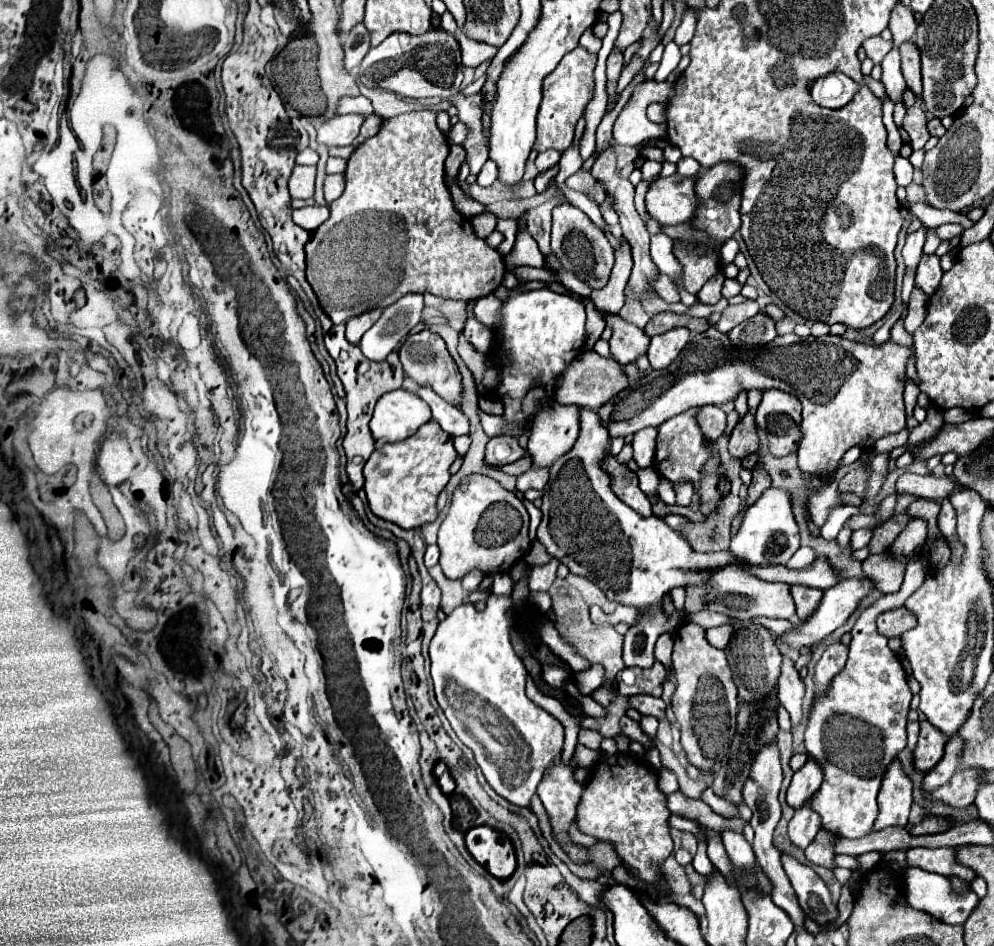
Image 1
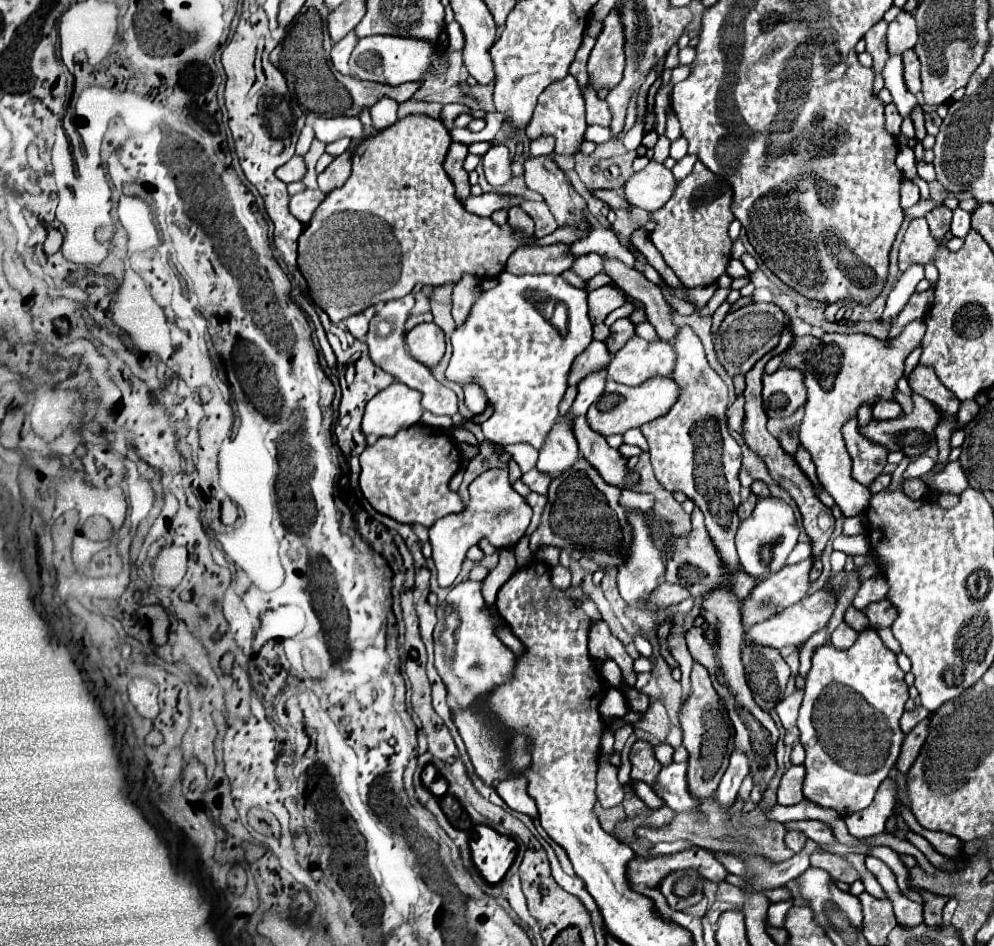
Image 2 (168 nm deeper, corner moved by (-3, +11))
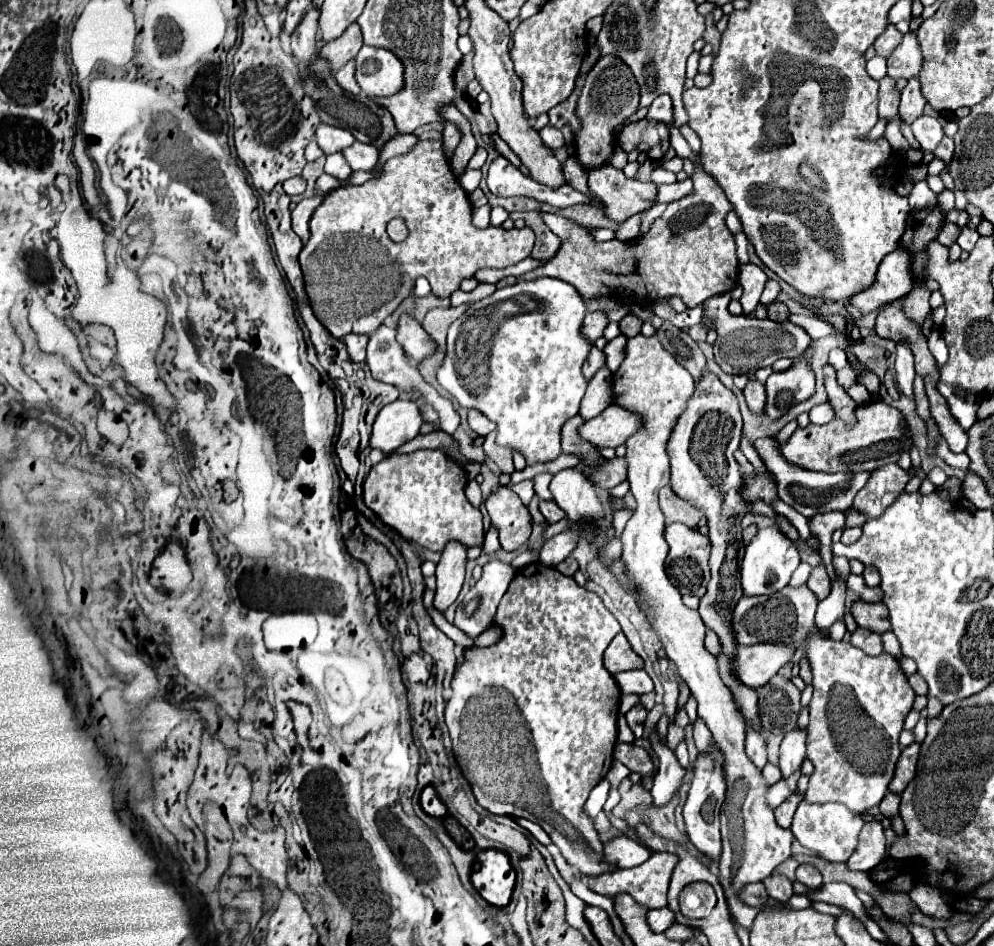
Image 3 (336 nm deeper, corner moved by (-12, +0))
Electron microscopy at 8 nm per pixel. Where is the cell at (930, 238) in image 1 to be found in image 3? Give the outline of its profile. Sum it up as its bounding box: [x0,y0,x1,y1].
[938,223,960,247]

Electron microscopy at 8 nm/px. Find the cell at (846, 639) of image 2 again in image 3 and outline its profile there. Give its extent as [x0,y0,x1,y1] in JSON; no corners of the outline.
[850,627,884,655]

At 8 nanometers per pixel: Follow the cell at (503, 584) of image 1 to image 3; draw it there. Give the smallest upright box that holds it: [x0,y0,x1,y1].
[482,525,500,554]

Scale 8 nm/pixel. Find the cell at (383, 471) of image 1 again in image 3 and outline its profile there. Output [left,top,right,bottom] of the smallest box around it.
[364,449,482,551]

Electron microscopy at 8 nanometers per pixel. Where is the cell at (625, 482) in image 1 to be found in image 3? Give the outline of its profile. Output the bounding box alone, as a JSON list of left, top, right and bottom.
[562,415,604,465]

